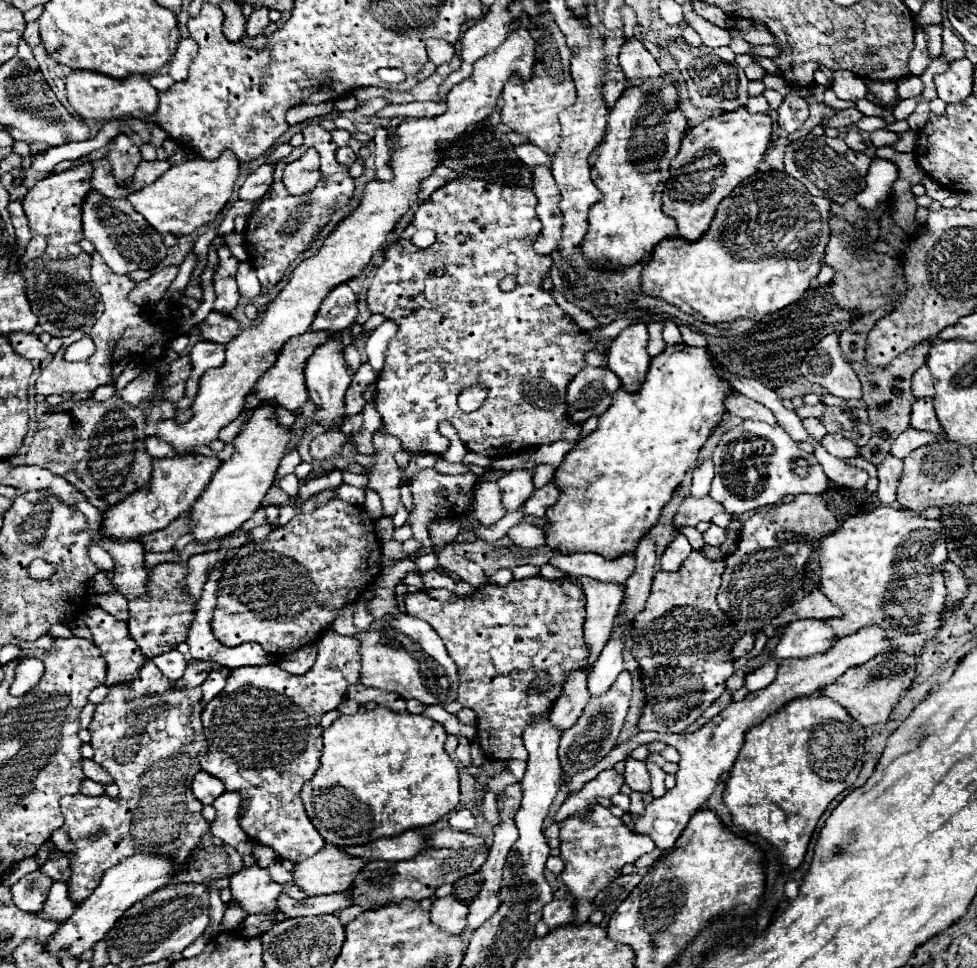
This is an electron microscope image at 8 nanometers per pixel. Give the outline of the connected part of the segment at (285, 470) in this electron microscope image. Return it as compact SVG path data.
M297 448L289 450L283 458L281 458L281 464L279 464L279 470L277 470L277 478L275 478L275 484L273 486L279 486L279 480L291 472L295 472L295 468L301 464L301 458L299 458L299 452Z

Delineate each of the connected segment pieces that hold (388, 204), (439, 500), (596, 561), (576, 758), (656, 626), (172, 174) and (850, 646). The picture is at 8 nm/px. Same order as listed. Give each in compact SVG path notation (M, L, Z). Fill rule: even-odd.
M523 16L519 20L519 28L515 28L499 48L491 50L473 64L473 74L461 84L453 86L445 96L447 110L443 114L405 118L395 128L393 148L389 154L393 180L367 182L359 206L335 226L335 230L325 238L323 246L315 250L313 256L301 260L295 266L287 286L273 302L269 302L269 308L265 310L263 318L259 318L259 324L249 326L227 344L225 364L219 368L209 368L199 380L199 392L191 404L193 416L187 422L177 422L177 418L157 422L155 436L167 442L175 454L191 454L197 446L209 446L217 438L219 430L235 420L235 416L239 416L247 394L251 388L255 388L255 380L267 372L271 364L275 364L279 348L283 348L289 338L299 336L311 328L323 298L327 298L329 292L345 280L361 274L361 270L371 262L371 256L385 246L387 236L393 232L401 216L413 206L413 202L419 202L421 182L429 178L431 172L443 162L441 144L455 144L465 130L487 120L497 108L503 84L511 76L531 80L535 64L535 40L531 38L529 24L533 24L533 20Z
M425 468L425 470L419 470L409 480L409 488L413 492L413 504L415 504L415 510L409 514L409 528L413 532L413 538L421 544L421 548L415 552L415 556L423 556L423 554L433 552L431 538L429 538L429 532L427 532L427 524L431 520L435 520L435 518L447 518L447 516L459 518L463 512L467 512L471 488L477 482L477 478L479 478L477 474L445 476L445 474L437 472L435 468Z
M575 552L575 554L559 554L549 560L561 572L569 576L589 576L601 582L617 582L625 584L627 576L635 570L635 556L623 554L613 560L605 560L595 552Z
M623 670L619 674L619 678L615 680L615 684L609 688L609 692L603 694L603 698L599 698L599 700L591 700L585 706L583 716L577 720L577 724L571 730L563 732L561 744L559 744L559 762L561 762L561 768L567 776L573 776L577 772L583 772L583 770L595 766L615 746L617 734L619 734L623 720L627 716L631 690L633 690L631 674L627 670Z
M697 550L689 554L677 572L655 572L647 606L639 618L633 620L631 628L633 656L639 660L643 670L647 696L647 706L639 720L640 731L680 734L725 691L725 683L688 694L687 688L683 688L683 684L695 684L695 688L703 688L707 680L723 680L723 676L733 674L733 660L727 656L727 648L731 648L731 644L735 644L743 632L735 630L735 626L727 622L727 616L717 606L715 594L721 584L721 574L723 560L707 560ZM675 692L686 695L673 698ZM655 702L659 704L659 710L669 710L667 714L683 717L670 721L659 719L659 710L653 710Z
M225 150L217 160L193 158L179 166L171 166L153 184L131 192L127 200L131 206L161 234L193 234L201 226L211 224L221 208L229 202L235 180L239 176L239 160L231 150Z
M867 626L867 628L861 628L857 634L845 636L843 640L835 642L833 648L827 650L825 654L815 654L811 658L779 660L777 678L773 680L773 684L769 684L763 690L749 692L741 702L731 702L725 710L721 710L713 720L709 720L697 732L681 734L683 744L689 742L689 750L683 750L683 752L679 750L681 760L679 760L677 784L675 784L675 788L667 790L665 796L653 798L649 804L645 804L643 814L639 814L639 816L631 814L635 832L649 836L657 844L657 848L661 848L661 850L673 848L675 840L679 838L679 834L687 826L693 812L703 802L707 802L707 798L711 796L721 774L731 770L735 756L739 754L739 750L745 742L745 732L749 728L761 724L761 720L779 712L783 708L783 704L789 704L791 700L801 698L801 696L815 694L823 684L831 684L831 680L839 678L847 668L857 666L857 664L865 664L867 660L885 652L887 648L889 648L889 642L885 638L885 632L879 626Z

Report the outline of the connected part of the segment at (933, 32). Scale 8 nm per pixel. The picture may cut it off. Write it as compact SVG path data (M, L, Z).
M941 26L927 28L927 38L929 38L929 54L931 54L931 58L941 56Z

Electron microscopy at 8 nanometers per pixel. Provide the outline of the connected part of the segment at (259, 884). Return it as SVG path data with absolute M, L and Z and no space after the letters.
M257 864L243 866L239 872L231 876L231 892L233 898L243 906L247 914L259 914L267 920L275 920L279 914L277 900L281 894L281 886L263 872Z

